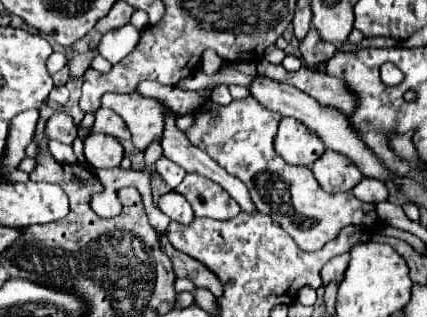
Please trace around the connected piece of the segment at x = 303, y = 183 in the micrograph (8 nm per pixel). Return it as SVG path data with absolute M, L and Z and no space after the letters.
M255 97L231 101L227 106L209 99L199 108L197 121L187 131L187 137L227 173L241 179L249 189L255 209L273 217L303 251L321 249L327 241L337 237L345 225L367 225L369 231L375 229L375 205L359 201L351 191L335 195L325 193L309 167L289 165L275 153L273 135L279 119L279 113L265 109Z

